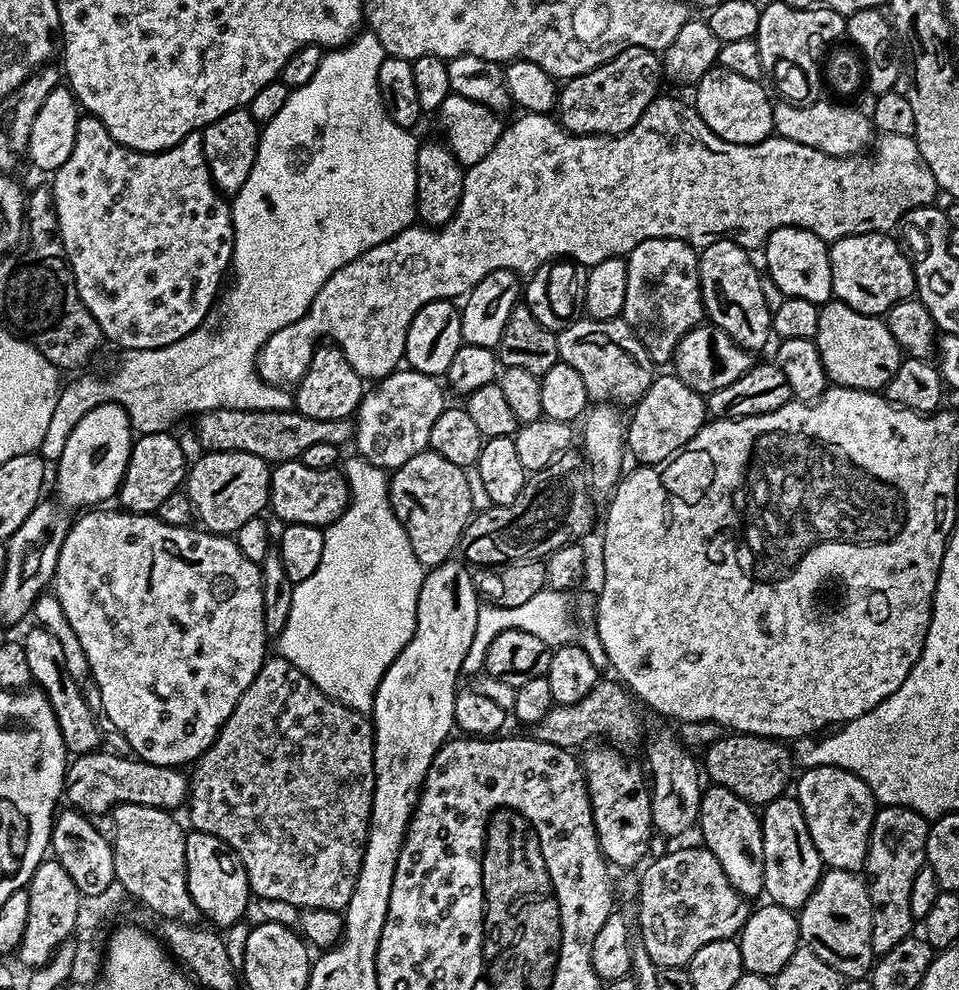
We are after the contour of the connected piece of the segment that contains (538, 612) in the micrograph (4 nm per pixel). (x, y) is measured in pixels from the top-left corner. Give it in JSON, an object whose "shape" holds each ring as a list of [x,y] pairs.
{"shape":[[[545,586],[541,592],[534,594],[534,598],[530,598],[530,602],[522,602],[522,606],[503,608],[497,604],[485,603],[478,610],[476,637],[474,642],[470,642],[470,650],[466,654],[466,662],[462,669],[463,675],[465,677],[474,675],[475,677],[483,669],[486,650],[490,642],[494,642],[494,638],[502,634],[502,630],[526,630],[526,634],[534,634],[542,638],[542,642],[546,642],[552,650],[559,648],[562,644],[578,641],[580,647],[586,650],[586,654],[594,662],[596,669],[603,669],[608,664],[608,659],[602,650],[602,642],[598,638],[596,625],[593,623],[593,605],[588,603],[581,606],[579,626],[576,621],[572,620],[572,604],[568,599],[570,599],[569,593],[559,592]]]}

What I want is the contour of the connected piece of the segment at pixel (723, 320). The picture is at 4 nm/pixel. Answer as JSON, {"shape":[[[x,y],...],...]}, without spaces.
{"shape":[[[716,238],[711,244],[703,245],[698,256],[700,262],[700,297],[704,303],[707,319],[711,323],[715,324],[717,328],[726,330],[726,334],[730,334],[730,338],[734,338],[734,342],[738,342],[743,348],[757,350],[756,348],[762,347],[767,340],[770,340],[772,312],[766,308],[765,299],[762,298],[759,286],[761,273],[756,272],[752,260],[748,256],[751,256],[749,249],[738,246],[733,240]]]}

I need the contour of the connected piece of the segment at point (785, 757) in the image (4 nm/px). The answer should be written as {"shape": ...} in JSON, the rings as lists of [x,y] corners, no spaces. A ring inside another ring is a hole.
{"shape":[[[724,734],[703,753],[702,768],[713,785],[725,788],[753,806],[769,804],[774,798],[785,795],[794,780],[794,756],[787,743],[771,736],[745,736]]]}

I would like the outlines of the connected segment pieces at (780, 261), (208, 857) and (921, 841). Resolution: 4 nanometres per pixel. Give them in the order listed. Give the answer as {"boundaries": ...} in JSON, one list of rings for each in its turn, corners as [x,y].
{"boundaries":[[[[776,228],[762,245],[766,275],[774,280],[784,297],[806,298],[823,306],[833,299],[829,241],[805,228]]],[[[192,830],[185,835],[184,841],[186,842],[187,889],[190,890],[190,896],[198,906],[201,915],[214,923],[211,925],[222,930],[241,921],[245,917],[243,914],[248,906],[248,900],[251,901],[252,898],[251,888],[246,878],[246,866],[242,866],[242,858],[238,858],[233,848],[214,834]]],[[[881,807],[876,813],[868,839],[866,883],[872,903],[870,942],[873,953],[879,954],[898,946],[902,938],[913,935],[914,921],[910,914],[910,886],[914,874],[925,867],[929,821],[909,808]]]]}

